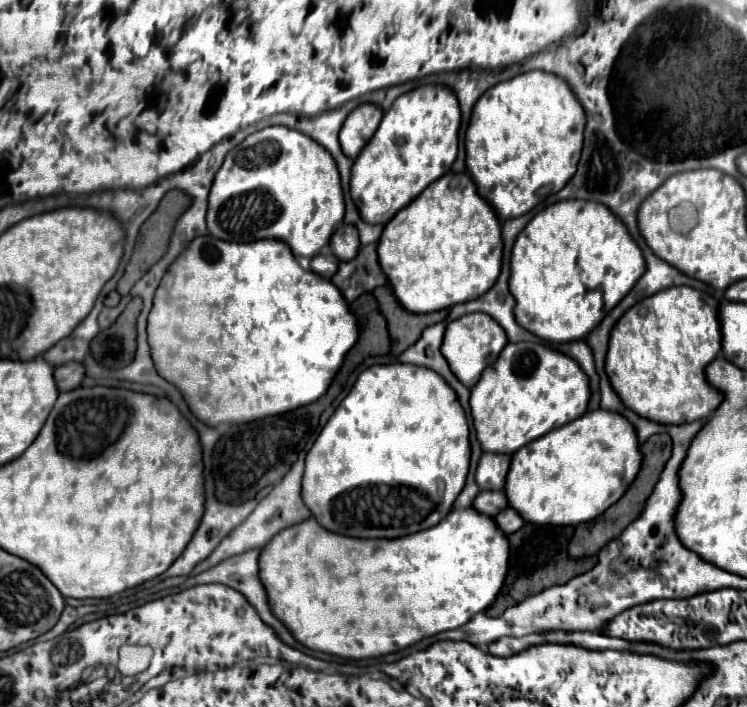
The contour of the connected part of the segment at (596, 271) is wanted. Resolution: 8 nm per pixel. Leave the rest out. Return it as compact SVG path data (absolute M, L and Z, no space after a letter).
M558 201L542 209L526 227L510 257L508 287L516 295L514 317L518 325L550 343L568 343L584 339L604 315L632 289L646 271L640 247L628 235L624 223L616 215L594 201Z

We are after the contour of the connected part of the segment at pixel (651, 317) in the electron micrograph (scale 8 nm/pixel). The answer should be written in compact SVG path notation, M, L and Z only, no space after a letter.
M670 287L630 307L612 327L604 371L616 395L636 415L662 425L706 419L722 395L706 383L704 369L720 351L718 299L690 287Z

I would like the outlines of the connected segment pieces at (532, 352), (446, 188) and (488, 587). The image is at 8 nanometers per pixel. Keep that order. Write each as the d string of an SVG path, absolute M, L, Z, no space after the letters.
M508 343L494 365L484 369L480 381L470 391L470 415L476 429L476 439L484 453L508 453L512 455L526 443L558 429L586 413L590 389L588 377L578 363L558 351L544 347L542 343Z
M446 173L384 225L384 233L378 241L378 261L382 273L388 277L394 297L404 305L404 309L412 313L442 311L484 295L496 283L502 263L500 221L492 207L488 207L488 203L478 195L468 173Z
M472 507L454 509L436 527L396 539L360 539L336 535L326 529L322 531L322 527L316 523L316 519L310 517L308 521L302 521L300 525L292 525L292 529L282 529L276 537L272 537L272 541L268 541L268 545L264 545L264 549L260 553L260 561L258 561L258 567L260 567L258 577L268 593L268 603L270 603L272 613L288 627L288 631L294 635L294 639L300 645L304 645L312 651L330 653L330 655L338 655L344 659L372 659L372 657L382 657L388 653L402 651L402 649L418 643L424 637L432 637L442 631L458 629L458 627L466 625L476 613L488 609L494 603L498 591L502 589L506 569L508 569L508 555L510 555L508 539L504 533L500 533L500 529L496 529L494 519L474 511Z

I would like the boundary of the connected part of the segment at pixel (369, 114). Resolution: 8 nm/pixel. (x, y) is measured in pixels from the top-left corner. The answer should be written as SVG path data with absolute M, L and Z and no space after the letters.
M364 103L364 105L356 107L346 117L346 121L344 121L342 129L340 129L342 153L348 155L350 159L356 159L358 153L362 151L362 147L370 141L370 137L378 129L382 115L384 113L382 113L382 109L378 105Z

